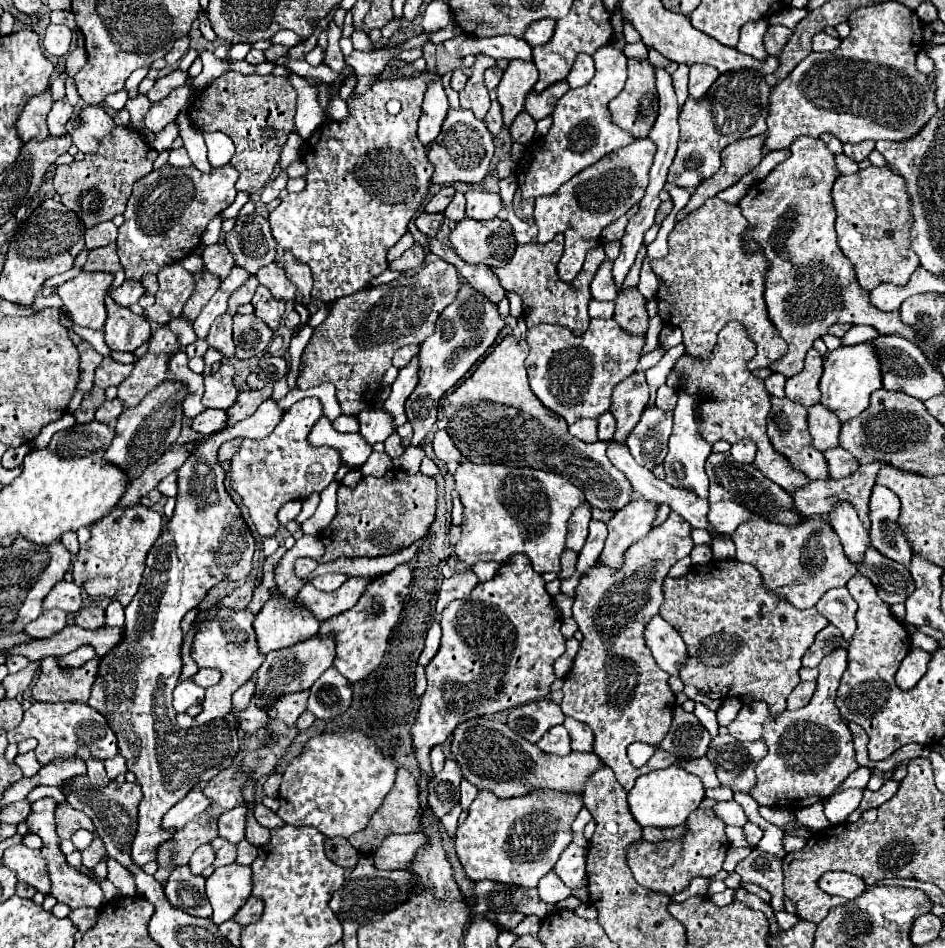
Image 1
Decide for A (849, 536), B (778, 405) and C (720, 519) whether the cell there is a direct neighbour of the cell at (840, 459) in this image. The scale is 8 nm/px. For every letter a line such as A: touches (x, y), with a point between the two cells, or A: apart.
A: apart
B: touches (826, 464)
C: apart

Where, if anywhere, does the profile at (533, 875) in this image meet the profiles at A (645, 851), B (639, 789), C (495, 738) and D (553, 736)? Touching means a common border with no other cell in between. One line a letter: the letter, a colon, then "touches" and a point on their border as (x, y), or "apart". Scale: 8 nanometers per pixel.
A: apart
B: apart
C: touches (529, 794)
D: apart

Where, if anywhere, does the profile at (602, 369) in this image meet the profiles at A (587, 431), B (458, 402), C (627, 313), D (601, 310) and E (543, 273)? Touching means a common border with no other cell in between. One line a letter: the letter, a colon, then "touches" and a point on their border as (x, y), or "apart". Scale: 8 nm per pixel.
A: touches (582, 418)
B: touches (533, 391)
C: touches (626, 330)
D: touches (601, 318)
E: touches (564, 326)

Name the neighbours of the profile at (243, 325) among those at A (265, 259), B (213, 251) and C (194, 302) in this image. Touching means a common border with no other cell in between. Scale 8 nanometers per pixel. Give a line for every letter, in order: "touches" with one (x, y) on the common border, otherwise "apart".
A: apart
B: apart
C: apart

